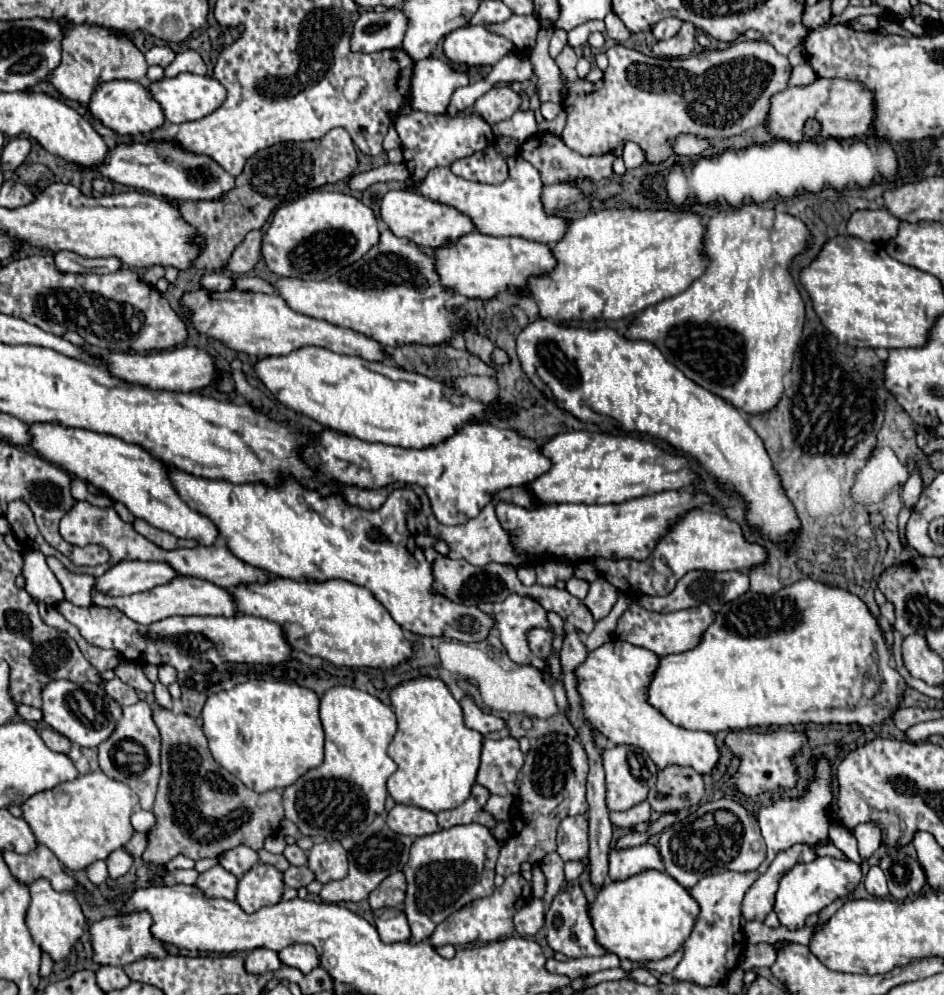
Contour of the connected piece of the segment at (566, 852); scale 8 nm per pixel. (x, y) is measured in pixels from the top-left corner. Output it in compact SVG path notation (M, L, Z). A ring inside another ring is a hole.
M586 816L566 818L558 830L558 854L564 862L588 856L588 820Z

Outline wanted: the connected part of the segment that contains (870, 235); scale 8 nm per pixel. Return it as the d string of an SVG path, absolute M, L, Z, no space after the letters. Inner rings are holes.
M886 208L882 210L858 210L848 220L848 234L862 238L864 242L886 244L888 240L896 238L900 222L888 214Z

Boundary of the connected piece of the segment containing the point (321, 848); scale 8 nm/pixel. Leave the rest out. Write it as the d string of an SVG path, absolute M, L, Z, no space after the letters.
M320 842L308 852L308 868L314 872L316 880L326 884L332 880L342 880L348 874L348 858L340 842Z

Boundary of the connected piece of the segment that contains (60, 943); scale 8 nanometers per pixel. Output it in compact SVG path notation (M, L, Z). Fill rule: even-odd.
M46 878L36 880L30 886L30 894L32 894L32 902L28 906L26 912L26 926L30 928L30 934L34 938L34 942L52 956L54 962L60 962L62 958L68 956L70 948L74 946L74 942L82 936L84 932L84 914L80 908L80 902L76 900L74 892L58 892L52 888L52 884Z

